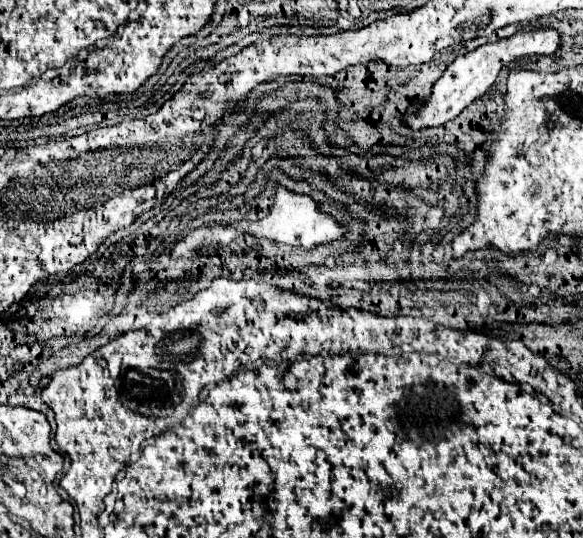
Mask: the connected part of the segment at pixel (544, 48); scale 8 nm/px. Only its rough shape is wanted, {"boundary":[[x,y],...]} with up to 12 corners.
{"boundary":[[519,31],[459,55],[433,83],[409,129],[457,117],[501,65],[553,55],[559,33]]}

